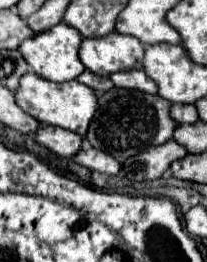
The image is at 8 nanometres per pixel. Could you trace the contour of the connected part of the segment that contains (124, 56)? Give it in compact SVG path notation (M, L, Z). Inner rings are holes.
M111 32L101 38L85 38L79 48L79 58L87 70L109 76L121 70L141 68L145 46L133 36Z

